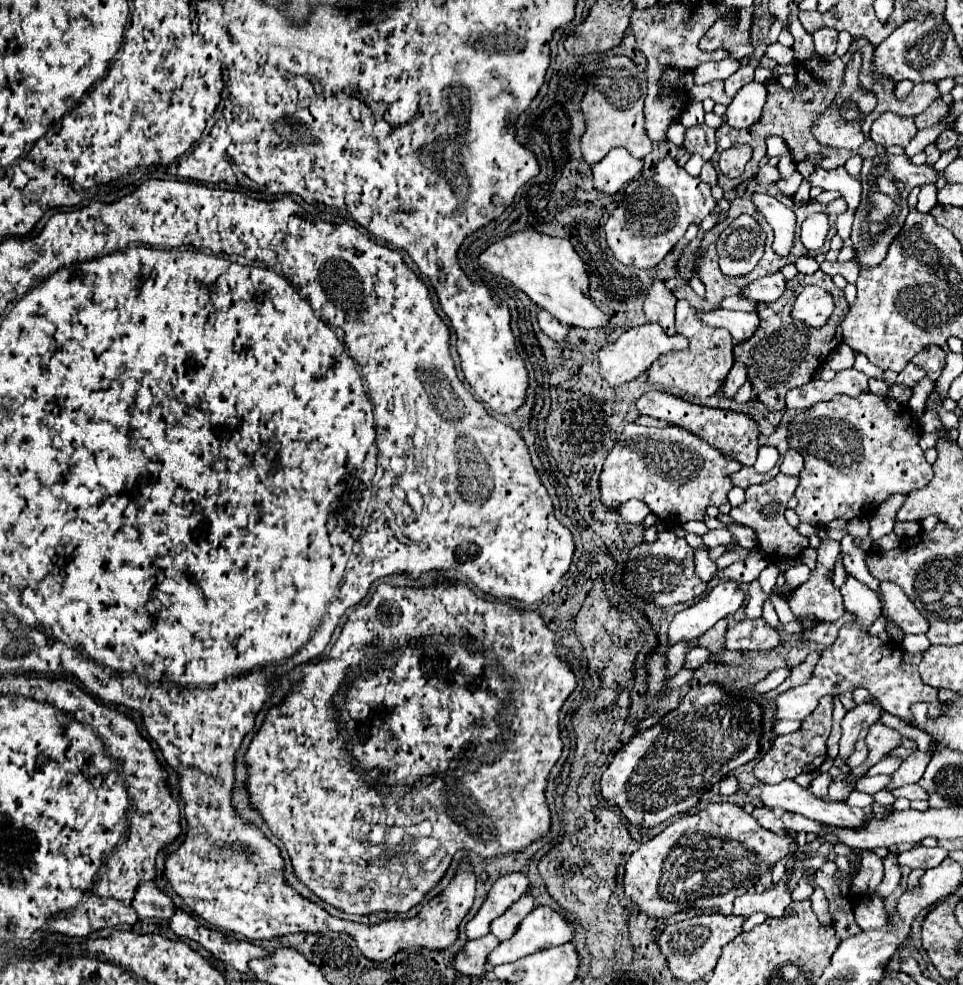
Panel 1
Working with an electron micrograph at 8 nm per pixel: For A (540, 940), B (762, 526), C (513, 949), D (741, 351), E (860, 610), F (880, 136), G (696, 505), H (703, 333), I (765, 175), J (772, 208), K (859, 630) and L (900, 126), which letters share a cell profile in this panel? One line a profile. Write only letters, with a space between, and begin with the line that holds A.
A C
B
D
E K
F L
G
H
I
J

